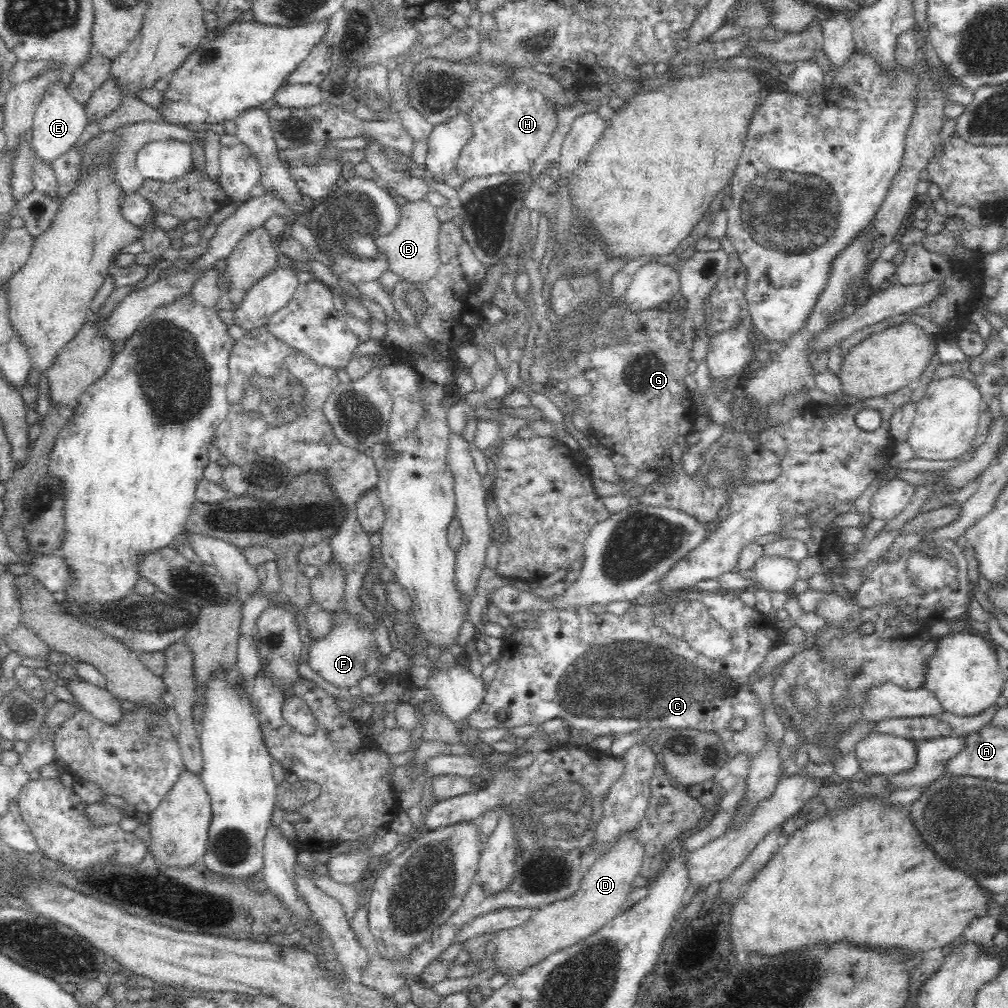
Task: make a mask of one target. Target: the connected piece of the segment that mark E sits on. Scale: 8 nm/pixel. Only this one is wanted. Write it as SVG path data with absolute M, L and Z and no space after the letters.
M64 79L52 84L52 88L44 94L42 102L36 108L29 133L29 142L38 159L50 165L62 155L68 156L73 153L73 147L85 127L89 124L85 106L78 103L69 94L69 88L65 88Z

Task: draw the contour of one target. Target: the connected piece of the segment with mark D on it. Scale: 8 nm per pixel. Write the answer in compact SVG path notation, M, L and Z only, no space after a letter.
M632 830L626 831L626 833L623 833L612 842L610 850L606 850L604 854L599 854L594 864L590 866L590 870L583 876L580 888L572 896L538 908L533 913L533 916L520 926L498 930L498 932L494 933L494 943L497 951L492 957L495 959L494 965L496 968L500 968L501 966L501 972L504 974L520 974L522 970L536 964L549 954L558 952L558 950L562 950L566 948L566 946L572 946L588 938L625 908L628 895L634 888L632 882L634 882L636 876L638 876L641 871L645 855L645 844L638 842Z

